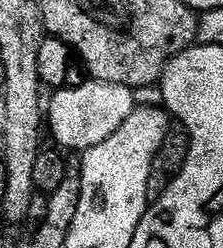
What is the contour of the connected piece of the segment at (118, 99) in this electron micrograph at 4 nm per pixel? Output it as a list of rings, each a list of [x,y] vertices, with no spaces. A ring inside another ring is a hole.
[[[86,80],[80,86],[74,84],[66,88],[59,88],[49,98],[49,105],[45,110],[45,122],[49,127],[49,134],[55,137],[56,147],[64,146],[67,150],[82,152],[101,144],[101,140],[107,140],[121,128],[137,108],[135,102],[136,91],[130,86],[118,86],[108,82]]]

